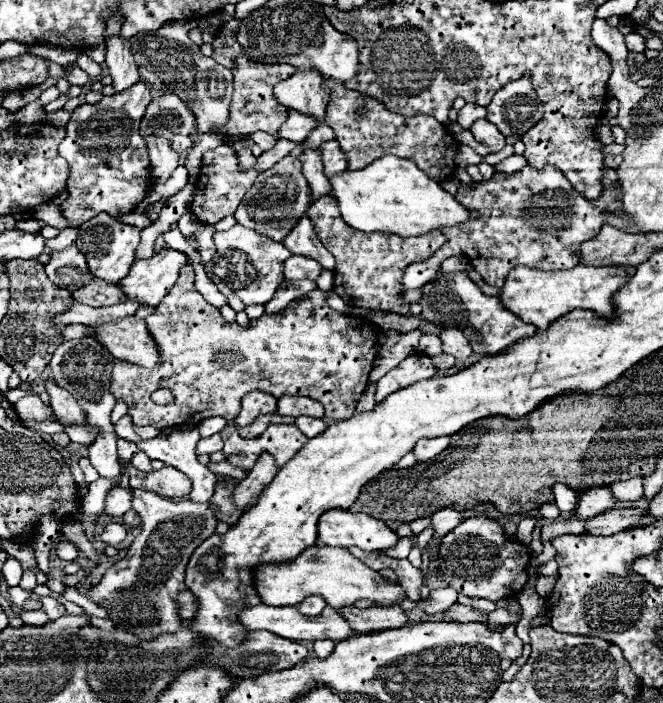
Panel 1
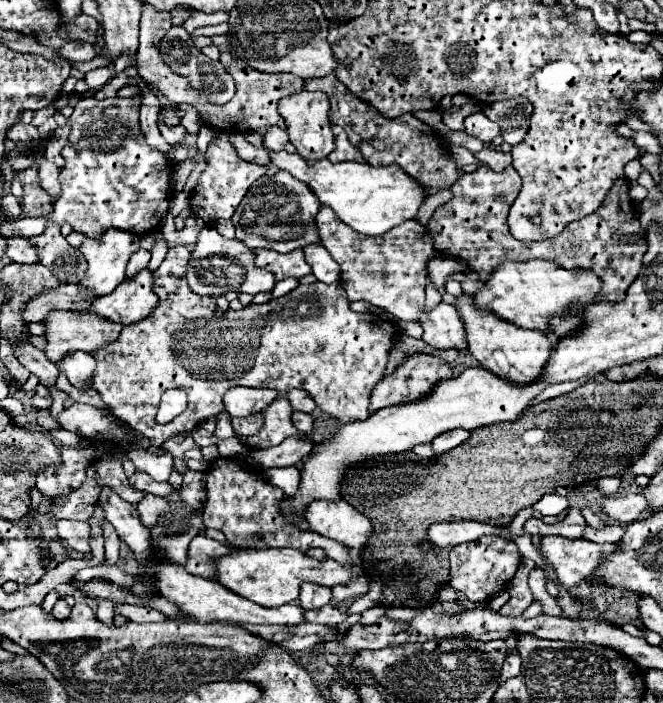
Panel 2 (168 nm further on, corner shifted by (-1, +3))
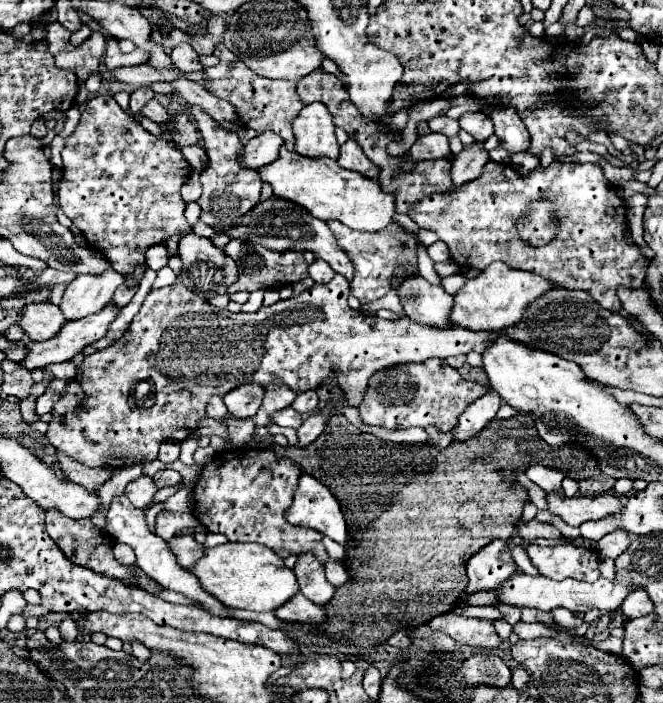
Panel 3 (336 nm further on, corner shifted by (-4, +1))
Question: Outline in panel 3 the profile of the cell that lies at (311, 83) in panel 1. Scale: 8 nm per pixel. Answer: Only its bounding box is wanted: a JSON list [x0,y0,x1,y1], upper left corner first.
[292,103,338,159]

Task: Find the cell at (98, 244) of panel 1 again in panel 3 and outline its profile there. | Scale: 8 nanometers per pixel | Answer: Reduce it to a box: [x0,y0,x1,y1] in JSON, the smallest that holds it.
[60,267,124,319]

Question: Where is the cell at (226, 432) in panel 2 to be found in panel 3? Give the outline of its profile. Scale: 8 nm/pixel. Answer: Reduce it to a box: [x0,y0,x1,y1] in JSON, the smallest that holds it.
[208,397,228,423]

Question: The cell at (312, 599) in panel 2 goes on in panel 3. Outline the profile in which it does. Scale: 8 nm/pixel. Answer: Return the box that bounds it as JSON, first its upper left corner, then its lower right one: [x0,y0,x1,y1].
[294,553,334,605]

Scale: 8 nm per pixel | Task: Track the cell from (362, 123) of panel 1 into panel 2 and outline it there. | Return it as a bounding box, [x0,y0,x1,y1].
[305,73,459,197]

